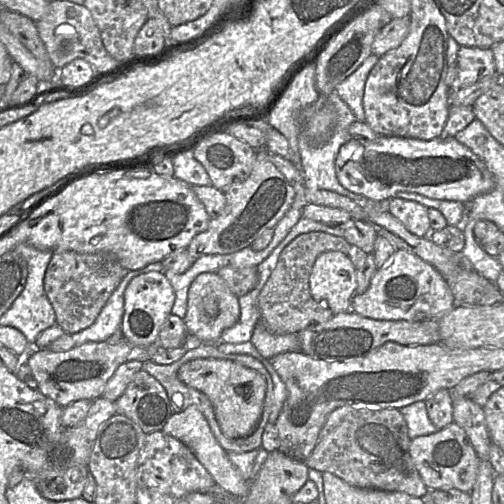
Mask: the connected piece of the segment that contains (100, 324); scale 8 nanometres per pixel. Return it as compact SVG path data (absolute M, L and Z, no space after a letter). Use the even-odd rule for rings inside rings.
M154 262L141 269L128 271L105 303L95 322L80 332L71 334L76 346L87 342L106 341L112 334L122 335L125 290L134 277L152 271L163 271L162 262Z

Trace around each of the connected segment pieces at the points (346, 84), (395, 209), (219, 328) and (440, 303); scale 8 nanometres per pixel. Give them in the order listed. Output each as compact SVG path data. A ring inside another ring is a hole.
M371 54L360 67L336 88L335 92L348 105L358 122L365 122L364 88L368 75L380 57Z
M394 197L390 199L389 211L412 234L418 237L428 237L432 231L430 229L428 207L418 202Z
M216 272L201 273L193 280L188 290L187 311L183 318L188 334L204 344L214 344L223 331L238 321L239 316L238 297Z
M397 250L388 264L377 269L369 288L351 300L351 310L361 316L409 322L438 319L455 306L453 293L439 271L407 250Z

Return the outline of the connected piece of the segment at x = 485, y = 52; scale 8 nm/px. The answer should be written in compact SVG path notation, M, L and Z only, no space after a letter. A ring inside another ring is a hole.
M460 46L457 55L458 74L451 92L497 74L491 48Z

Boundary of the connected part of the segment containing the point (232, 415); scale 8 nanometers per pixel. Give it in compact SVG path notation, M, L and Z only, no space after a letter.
M193 359L183 364L179 379L204 393L211 401L222 433L229 438L246 438L259 426L266 395L265 379L255 370L225 359Z

